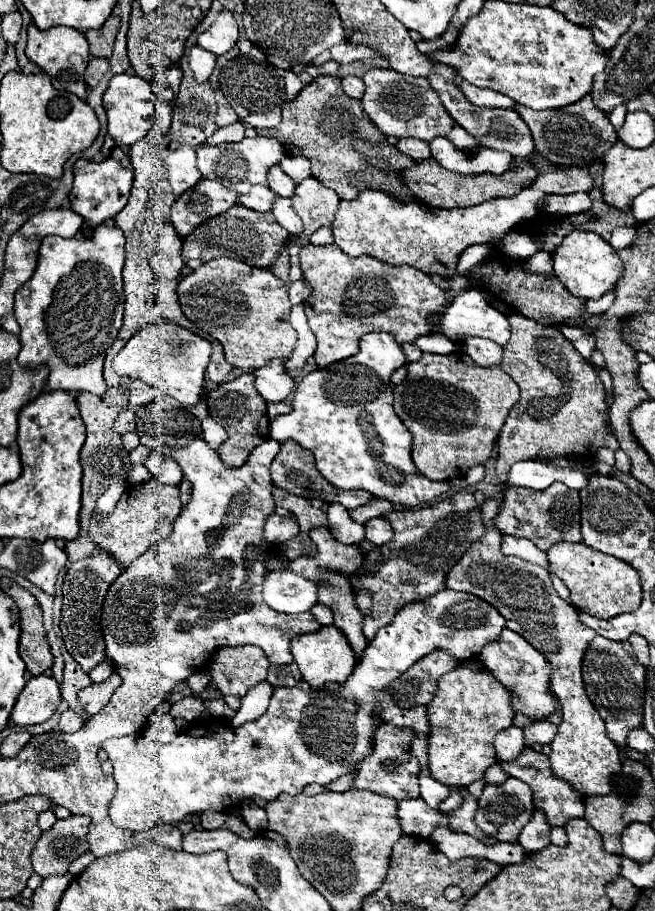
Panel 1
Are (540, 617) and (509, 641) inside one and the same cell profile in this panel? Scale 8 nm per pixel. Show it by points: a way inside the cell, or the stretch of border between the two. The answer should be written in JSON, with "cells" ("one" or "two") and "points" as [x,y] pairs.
{"cells":"two","points":[[506,626],[507,629],[519,633],[535,649],[541,651],[552,665],[551,687],[559,704]]}

